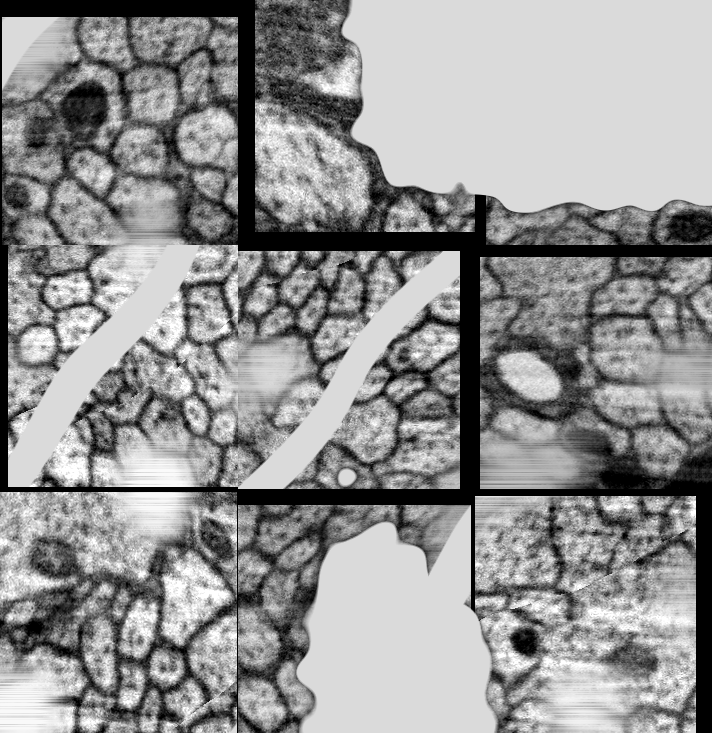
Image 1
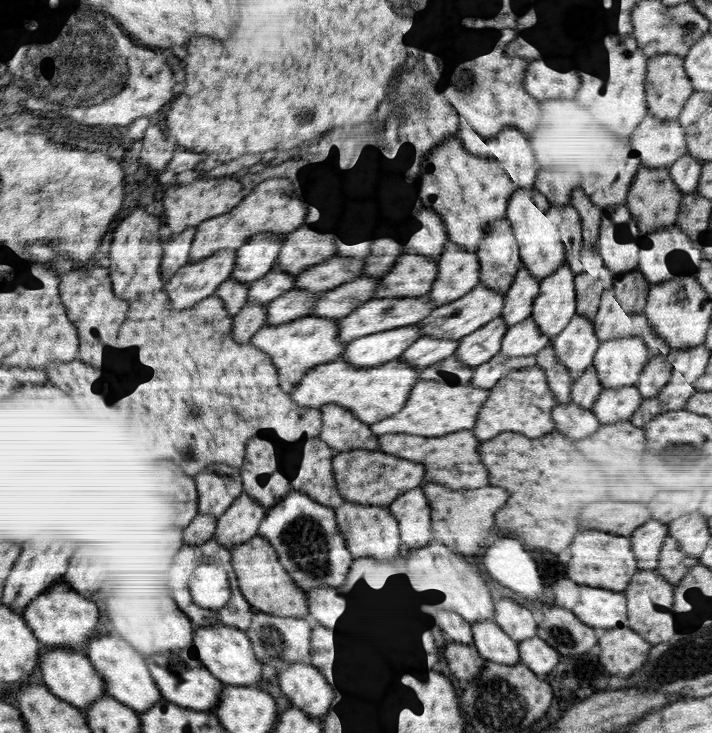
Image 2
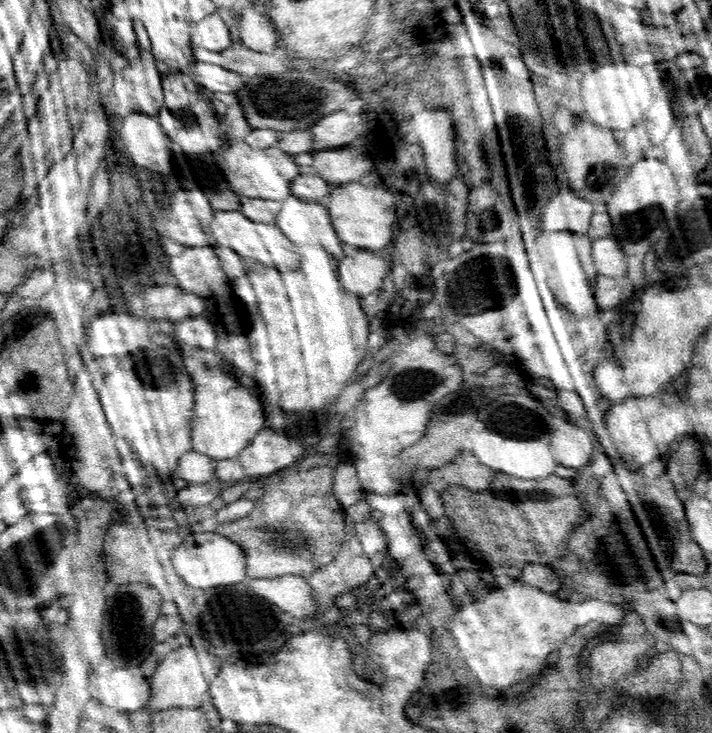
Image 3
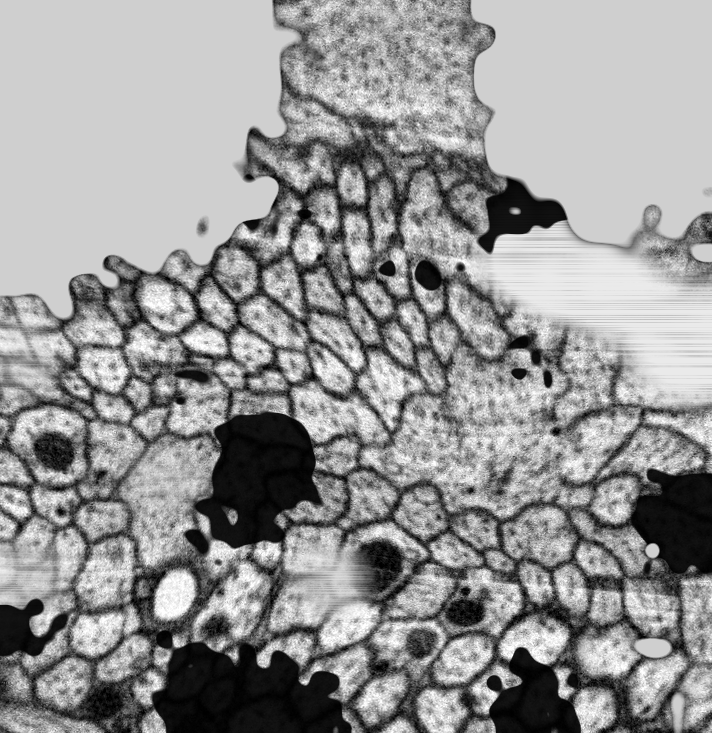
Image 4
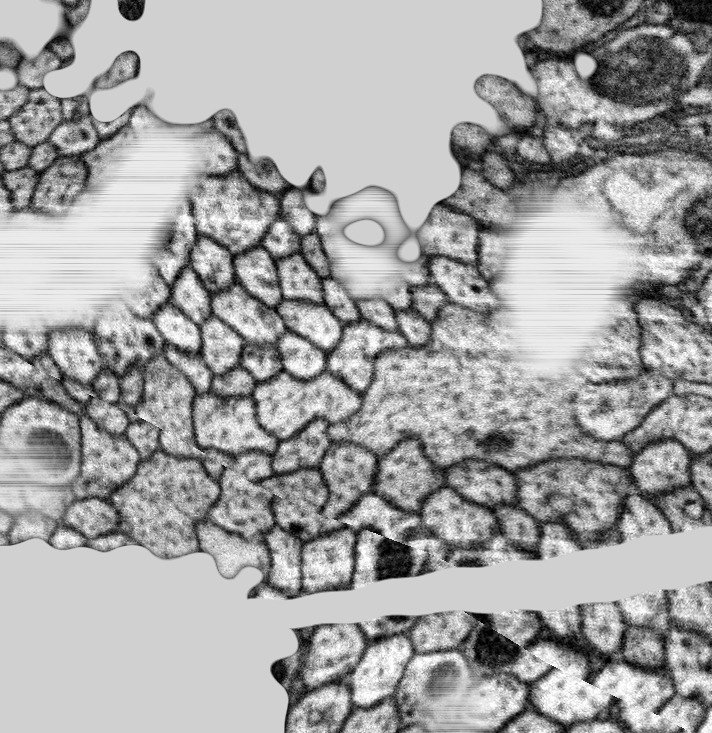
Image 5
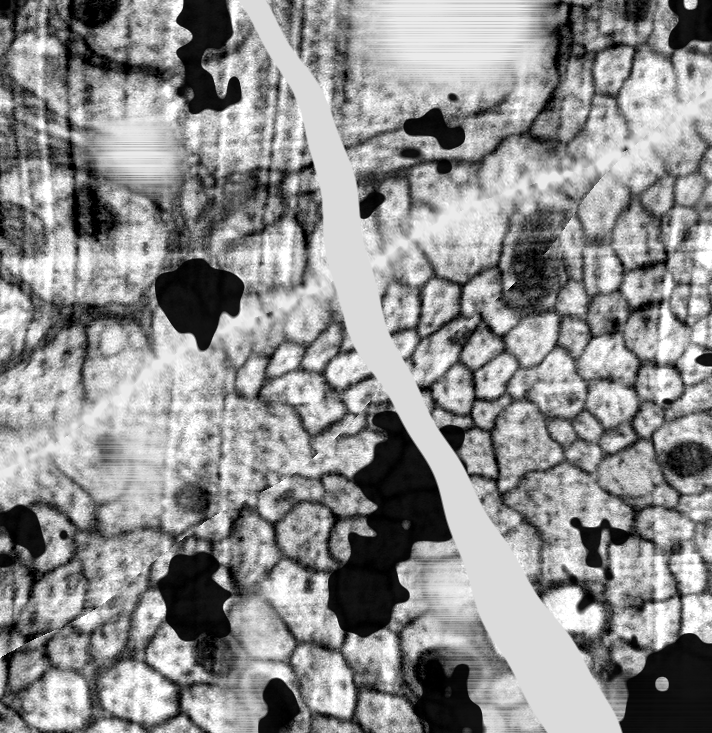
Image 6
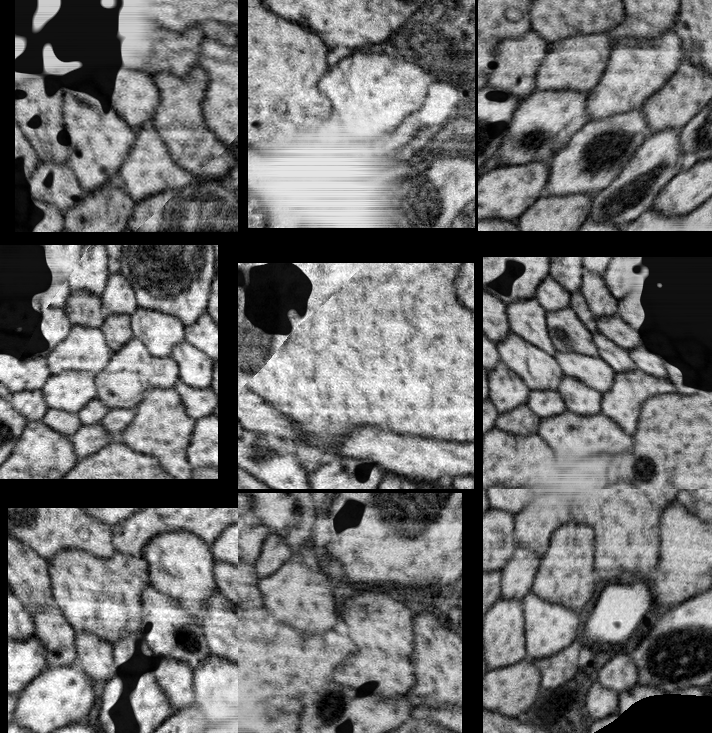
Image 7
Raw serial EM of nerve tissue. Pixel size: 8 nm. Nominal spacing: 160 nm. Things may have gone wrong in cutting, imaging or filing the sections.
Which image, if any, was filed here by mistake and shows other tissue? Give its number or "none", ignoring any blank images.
3

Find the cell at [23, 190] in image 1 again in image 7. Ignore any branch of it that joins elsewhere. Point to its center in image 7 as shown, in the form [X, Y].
[634, 192]

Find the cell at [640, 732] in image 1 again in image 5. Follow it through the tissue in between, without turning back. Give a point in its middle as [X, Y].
[486, 485]

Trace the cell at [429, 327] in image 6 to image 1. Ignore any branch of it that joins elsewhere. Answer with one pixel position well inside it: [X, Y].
[383, 289]

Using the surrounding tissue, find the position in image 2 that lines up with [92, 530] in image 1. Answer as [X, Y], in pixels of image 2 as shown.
[325, 81]

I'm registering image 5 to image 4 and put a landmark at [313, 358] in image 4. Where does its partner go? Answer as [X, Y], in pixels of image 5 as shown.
[280, 335]

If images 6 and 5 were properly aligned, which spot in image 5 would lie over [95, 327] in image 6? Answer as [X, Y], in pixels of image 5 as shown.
[633, 314]

